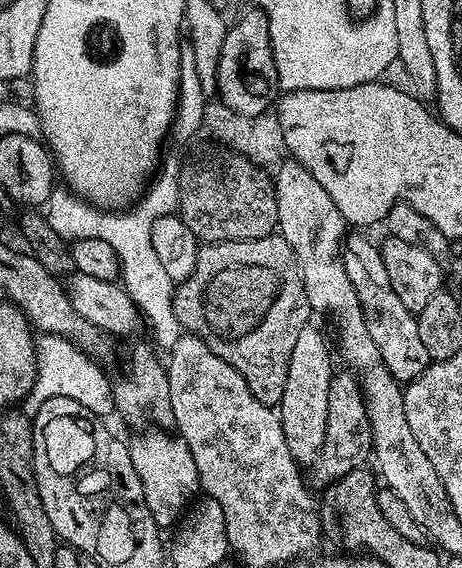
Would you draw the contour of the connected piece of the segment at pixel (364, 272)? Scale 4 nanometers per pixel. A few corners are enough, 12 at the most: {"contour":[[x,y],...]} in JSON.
{"contour":[[347,234],[348,281],[399,384],[432,360],[415,312],[396,297],[381,250]]}

